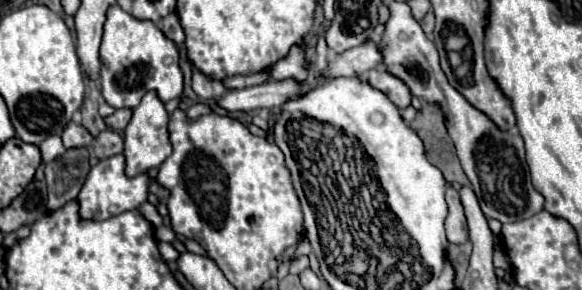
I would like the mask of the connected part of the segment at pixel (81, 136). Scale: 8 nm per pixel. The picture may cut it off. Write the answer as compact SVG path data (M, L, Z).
M69 123L67 127L65 127L65 131L63 131L63 145L67 147L67 149L75 149L75 147L89 147L91 145L91 141L93 141L93 137L91 137L91 133L85 129L85 127L81 127L81 125L75 125L75 123Z

